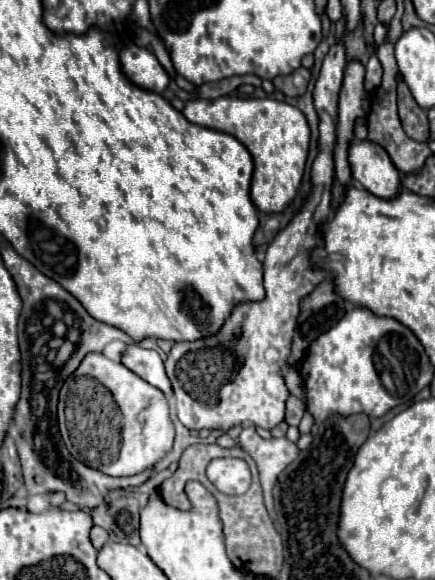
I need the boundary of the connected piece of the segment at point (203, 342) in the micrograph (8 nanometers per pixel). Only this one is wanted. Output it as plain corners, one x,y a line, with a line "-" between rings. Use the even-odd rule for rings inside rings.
333,44
329,54
325,56
321,64
319,78
315,82
313,90
313,106
319,116
319,154
311,166
311,192
305,198
301,210
293,216
293,220
277,234
277,238
269,244
265,260
263,260
263,286
265,286
265,298
261,302
239,302
233,306
231,316
223,322
221,330
213,336
205,336
193,342
175,342
167,360
167,376
173,382
175,390
175,402
177,402
177,416
189,430
201,430
201,428
215,428
227,432
229,428
251,422
259,428
271,430
285,418
285,400
289,396
283,376
279,374
281,366
289,358
289,344
293,338
293,328
297,322
299,312
299,300
301,296
307,296
323,278
323,270
313,270
309,262
309,250
321,244
321,232
319,226
329,218
331,214
331,190
335,180
335,162
333,162
333,148
335,148
335,126
337,126
337,98
343,82
343,72
347,66
347,56
343,46

